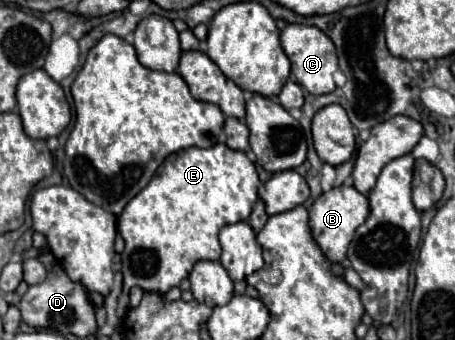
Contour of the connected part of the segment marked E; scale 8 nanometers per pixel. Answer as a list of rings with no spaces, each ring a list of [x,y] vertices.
[[[217,144],[213,148],[185,148],[175,154],[169,154],[151,182],[125,206],[117,218],[119,234],[125,240],[123,258],[123,290],[127,292],[133,286],[139,286],[145,292],[165,294],[169,288],[179,286],[183,278],[189,276],[191,268],[199,260],[219,260],[219,230],[227,224],[247,220],[255,202],[257,202],[259,176],[253,162],[243,154]]]

